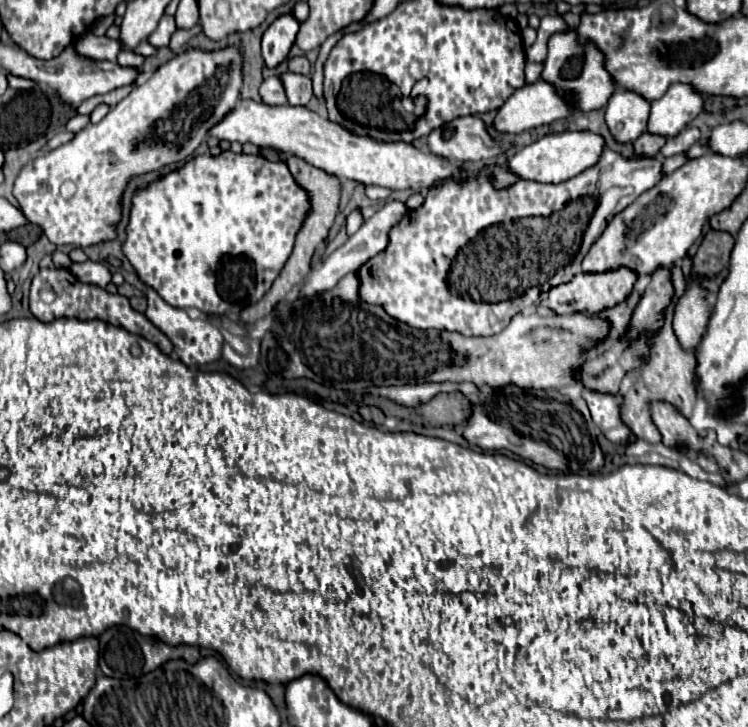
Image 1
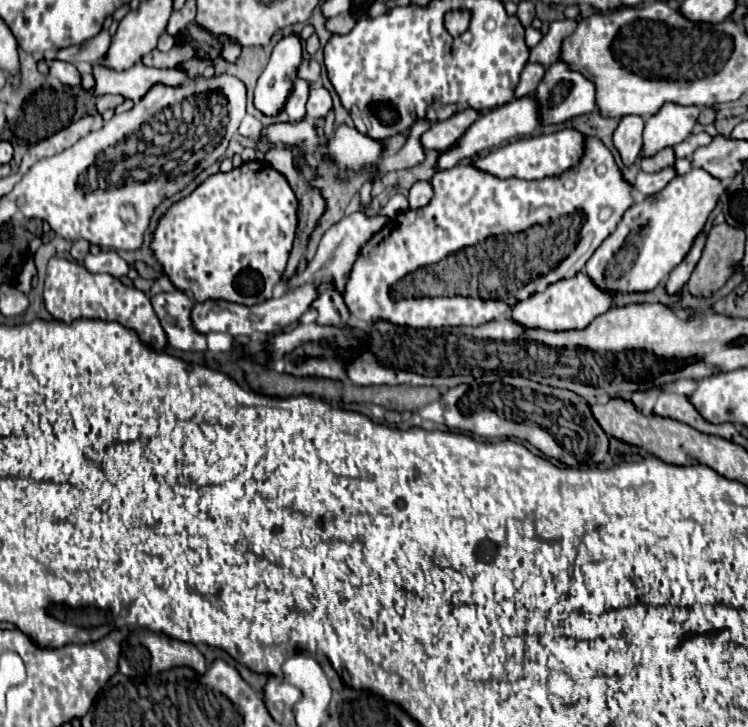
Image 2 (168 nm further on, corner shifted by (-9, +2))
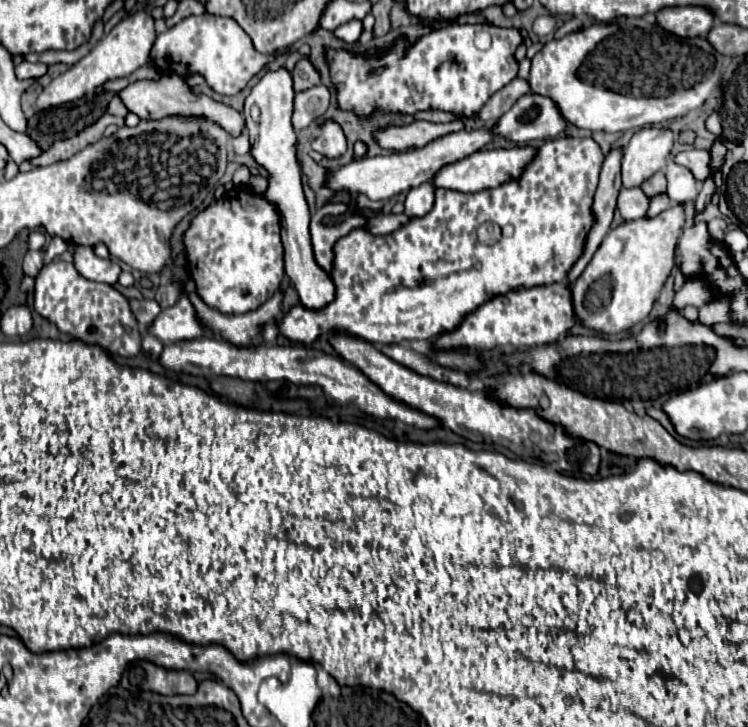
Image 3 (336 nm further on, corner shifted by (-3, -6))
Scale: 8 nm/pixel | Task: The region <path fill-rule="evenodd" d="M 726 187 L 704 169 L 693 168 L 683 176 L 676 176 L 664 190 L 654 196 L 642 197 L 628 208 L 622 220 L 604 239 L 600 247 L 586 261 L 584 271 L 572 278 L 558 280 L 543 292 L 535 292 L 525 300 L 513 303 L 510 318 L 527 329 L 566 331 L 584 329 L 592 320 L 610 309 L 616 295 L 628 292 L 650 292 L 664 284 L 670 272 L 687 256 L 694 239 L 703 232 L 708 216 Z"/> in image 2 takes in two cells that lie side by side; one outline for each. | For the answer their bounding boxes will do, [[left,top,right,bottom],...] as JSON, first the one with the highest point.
[[584,168,726,295],[510,271,617,331]]

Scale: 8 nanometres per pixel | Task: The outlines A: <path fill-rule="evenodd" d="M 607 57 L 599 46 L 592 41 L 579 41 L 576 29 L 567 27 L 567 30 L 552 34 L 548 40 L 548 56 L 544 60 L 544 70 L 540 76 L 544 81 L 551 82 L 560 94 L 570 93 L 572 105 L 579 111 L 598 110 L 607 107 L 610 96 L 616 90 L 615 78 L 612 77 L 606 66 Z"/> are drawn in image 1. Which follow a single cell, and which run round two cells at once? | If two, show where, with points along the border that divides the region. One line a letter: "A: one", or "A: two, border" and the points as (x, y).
A: one

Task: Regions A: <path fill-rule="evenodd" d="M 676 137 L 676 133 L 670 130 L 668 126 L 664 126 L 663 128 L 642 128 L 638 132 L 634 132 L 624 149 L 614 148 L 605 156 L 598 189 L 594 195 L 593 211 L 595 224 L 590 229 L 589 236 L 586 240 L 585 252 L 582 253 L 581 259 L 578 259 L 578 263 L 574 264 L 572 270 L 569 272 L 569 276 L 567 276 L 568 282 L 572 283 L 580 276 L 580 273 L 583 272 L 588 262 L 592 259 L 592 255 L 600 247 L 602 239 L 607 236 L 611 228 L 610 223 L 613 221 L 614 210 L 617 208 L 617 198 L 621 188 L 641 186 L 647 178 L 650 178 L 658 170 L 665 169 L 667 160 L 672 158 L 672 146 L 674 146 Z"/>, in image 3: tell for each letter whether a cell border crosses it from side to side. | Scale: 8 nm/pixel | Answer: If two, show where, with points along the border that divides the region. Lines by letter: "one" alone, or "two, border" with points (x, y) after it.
A: two, border (623, 149), (620, 169), (621, 184), (623, 186)

